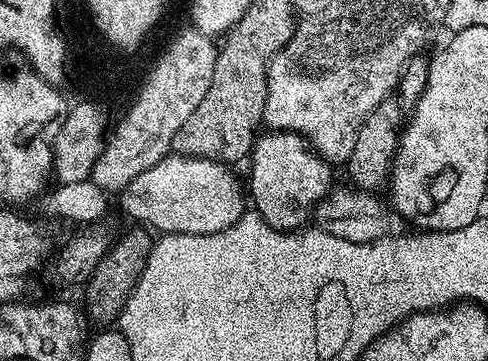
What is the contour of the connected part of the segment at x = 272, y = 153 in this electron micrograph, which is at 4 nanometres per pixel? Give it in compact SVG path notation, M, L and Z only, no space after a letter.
M274 130L271 132L263 133L254 143L253 148L250 153L250 157L248 163L250 162L250 190L248 186L248 194L252 203L254 202L253 207L255 211L259 213L259 215L263 218L264 221L267 222L272 229L278 229L280 231L295 231L301 229L305 224L303 224L307 218L311 217L313 210L315 209L316 205L322 201L325 196L331 191L333 187L334 181L332 181L332 172L333 169L331 165L328 165L324 159L322 159L315 151L311 149L311 145L308 143L307 140L301 138L300 135L296 135L293 132L281 132L279 130Z

